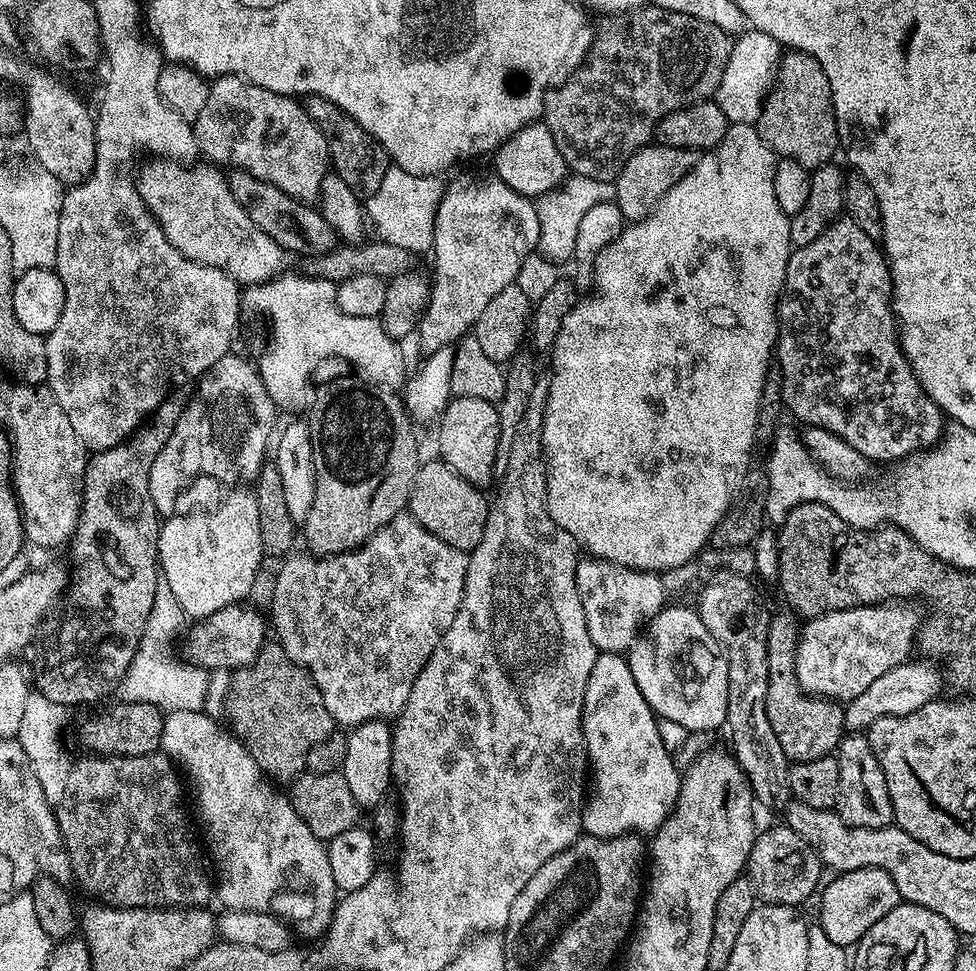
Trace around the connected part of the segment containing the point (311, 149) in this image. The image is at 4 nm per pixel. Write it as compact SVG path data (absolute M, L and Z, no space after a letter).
M217 76L211 81L206 106L202 106L202 110L196 115L192 133L196 135L199 155L207 158L213 165L232 164L228 166L270 182L278 186L278 190L295 196L297 200L315 201L320 195L322 178L330 170L326 138L320 127L310 118L310 114L306 114L303 103L299 99L252 84L243 76Z

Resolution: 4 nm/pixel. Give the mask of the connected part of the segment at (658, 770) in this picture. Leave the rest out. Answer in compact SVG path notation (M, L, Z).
M600 652L594 662L594 670L590 670L590 682L586 682L582 722L584 748L588 751L590 791L580 813L580 826L587 835L609 840L631 832L652 834L676 807L682 773L674 766L672 752L664 745L659 726L656 713L646 698L642 698L642 690L638 690L634 674L630 674L627 659L619 652Z

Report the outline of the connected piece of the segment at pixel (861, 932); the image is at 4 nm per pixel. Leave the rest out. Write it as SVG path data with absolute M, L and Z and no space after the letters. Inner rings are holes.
M863 868L841 872L831 877L833 880L823 885L820 896L820 918L818 925L826 932L831 942L843 946L855 946L860 939L890 910L902 903L898 886L894 886L894 878L886 874L886 870L877 868ZM828 884L828 885L827 885ZM824 892L824 893L823 893Z

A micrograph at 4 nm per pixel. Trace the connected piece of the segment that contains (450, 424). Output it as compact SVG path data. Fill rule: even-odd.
M457 396L448 401L439 416L440 433L436 436L436 444L440 447L439 459L450 465L466 482L475 488L487 489L487 484L497 475L496 455L500 441L499 407L493 401L482 398L466 398Z

